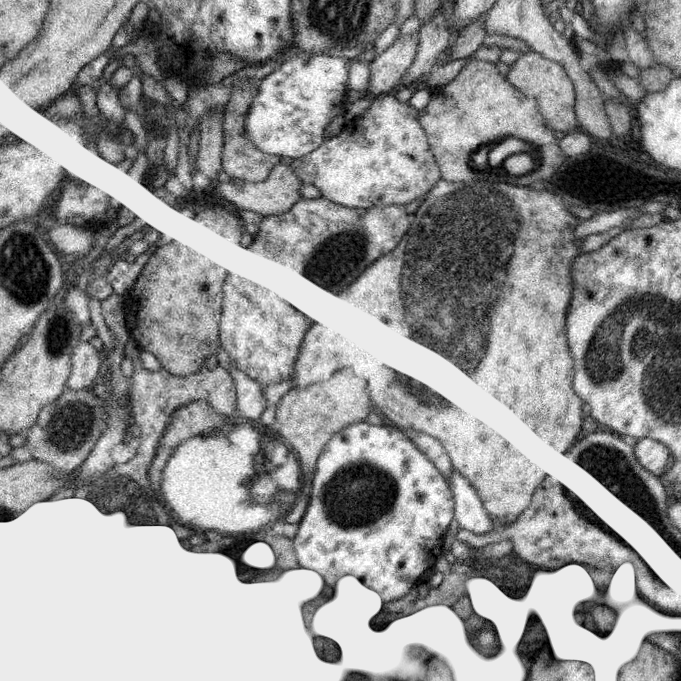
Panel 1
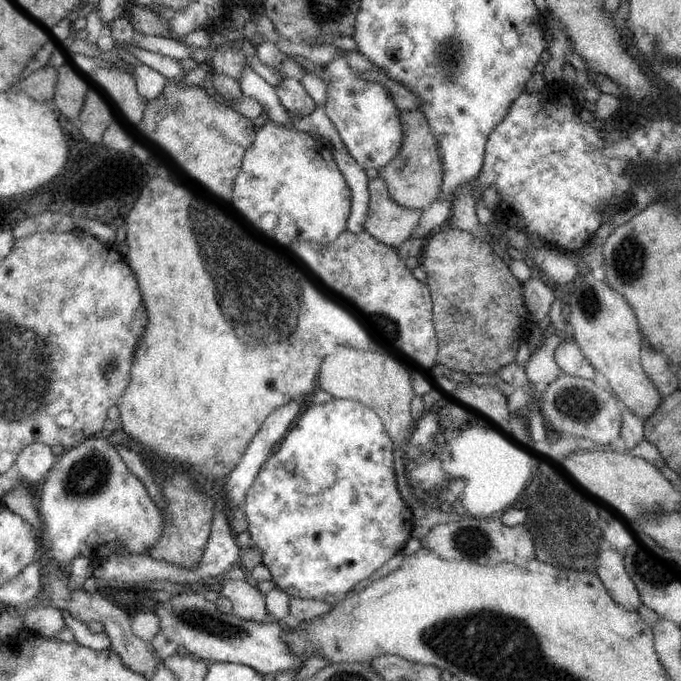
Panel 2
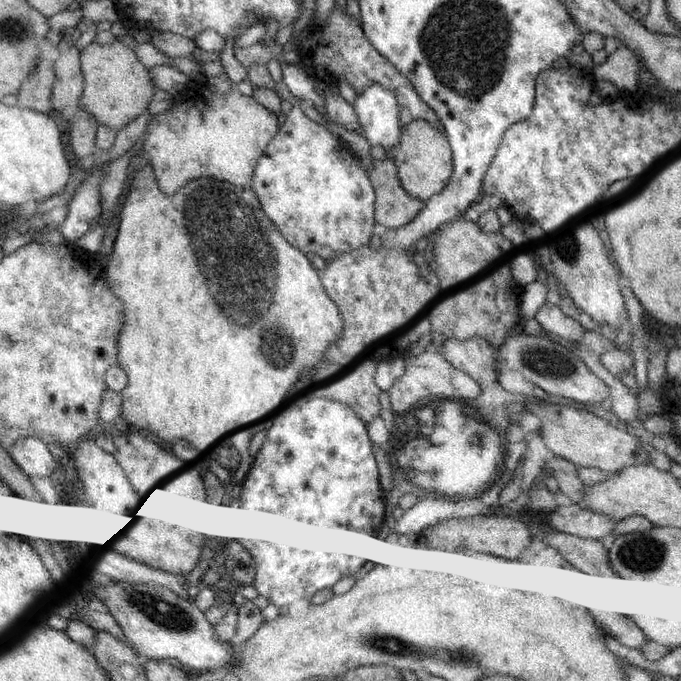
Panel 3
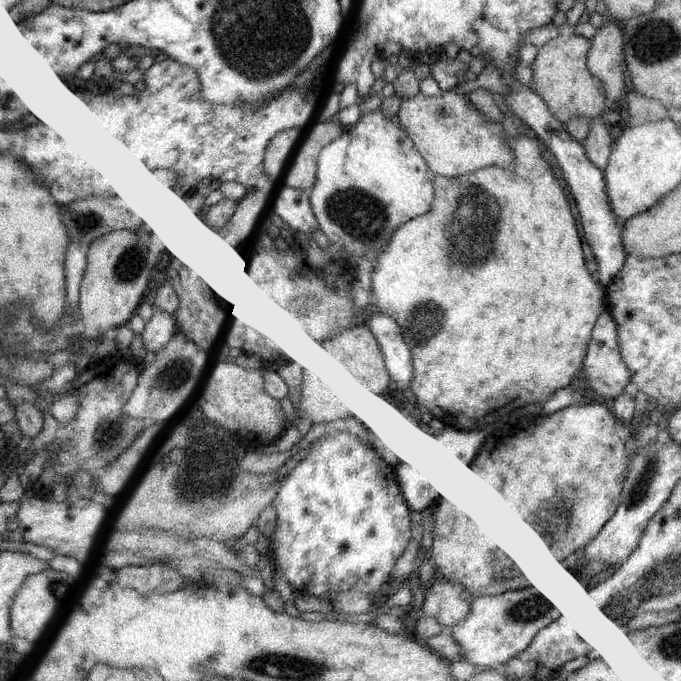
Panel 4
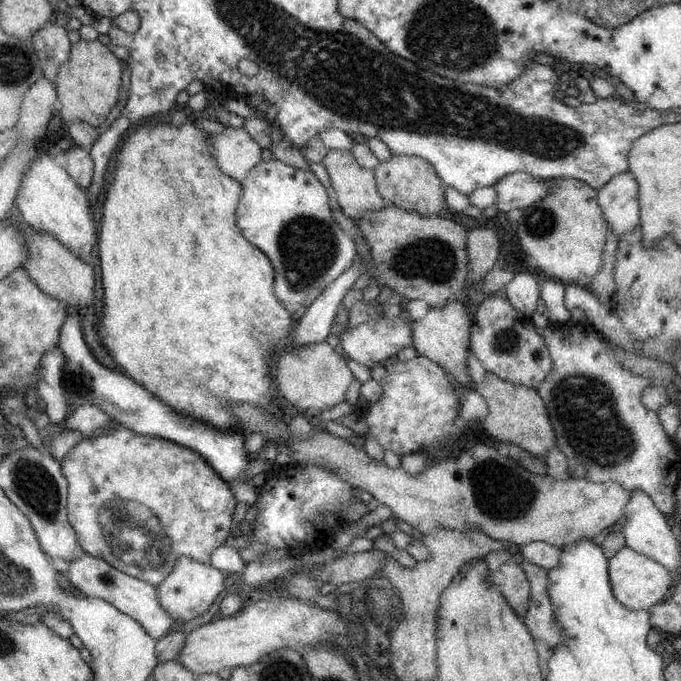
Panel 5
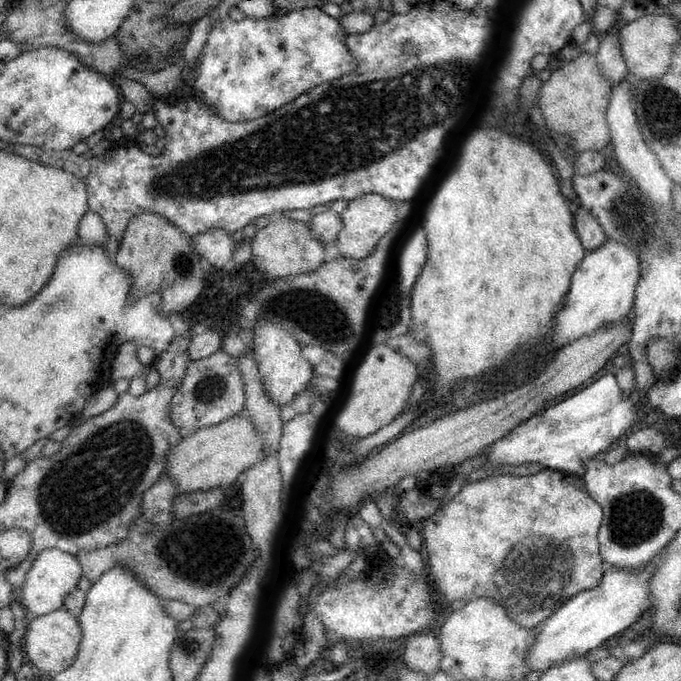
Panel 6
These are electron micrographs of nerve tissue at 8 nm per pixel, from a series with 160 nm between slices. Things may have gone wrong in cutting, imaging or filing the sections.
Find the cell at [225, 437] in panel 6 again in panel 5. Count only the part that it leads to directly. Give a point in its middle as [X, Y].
[516, 415]

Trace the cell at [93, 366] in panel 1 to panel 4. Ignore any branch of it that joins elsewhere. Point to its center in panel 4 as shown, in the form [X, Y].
[161, 327]

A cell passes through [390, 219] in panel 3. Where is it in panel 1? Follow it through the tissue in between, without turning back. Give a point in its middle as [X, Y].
[269, 198]

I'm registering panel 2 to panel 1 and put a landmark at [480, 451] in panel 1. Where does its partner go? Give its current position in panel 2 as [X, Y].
[221, 441]

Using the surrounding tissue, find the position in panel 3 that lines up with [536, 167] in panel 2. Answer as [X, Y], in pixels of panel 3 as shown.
[557, 161]

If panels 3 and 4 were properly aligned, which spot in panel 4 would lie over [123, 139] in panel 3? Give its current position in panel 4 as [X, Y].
[554, 136]

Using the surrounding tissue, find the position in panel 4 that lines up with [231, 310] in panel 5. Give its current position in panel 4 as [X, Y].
[454, 292]

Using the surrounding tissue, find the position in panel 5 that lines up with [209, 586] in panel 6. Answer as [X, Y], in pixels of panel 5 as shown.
[501, 528]

